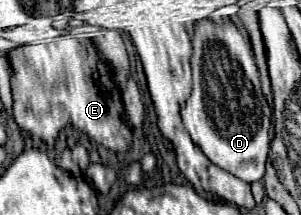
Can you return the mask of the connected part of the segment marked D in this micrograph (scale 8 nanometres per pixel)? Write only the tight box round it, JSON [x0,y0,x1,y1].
[182,20,272,184]

